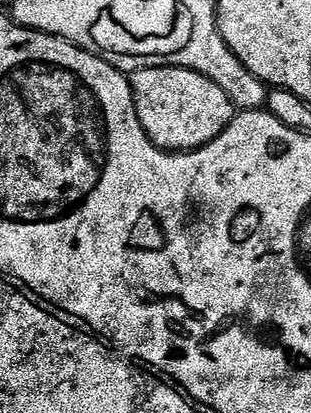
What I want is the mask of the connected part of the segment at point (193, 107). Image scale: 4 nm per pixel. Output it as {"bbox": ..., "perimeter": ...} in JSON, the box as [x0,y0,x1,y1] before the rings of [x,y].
{"bbox":[128,68,237,152],"perimeter":[[[139,68],[128,75],[136,117],[149,141],[166,152],[191,152],[211,143],[232,122],[237,109],[221,86],[190,68]]]}

